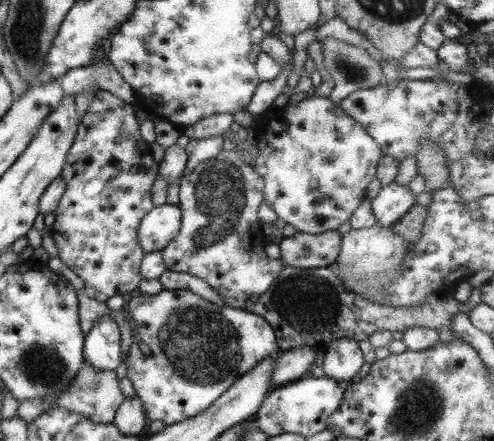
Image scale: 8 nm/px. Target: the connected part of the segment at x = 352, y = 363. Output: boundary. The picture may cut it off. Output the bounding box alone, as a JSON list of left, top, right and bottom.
[322,338,364,381]

